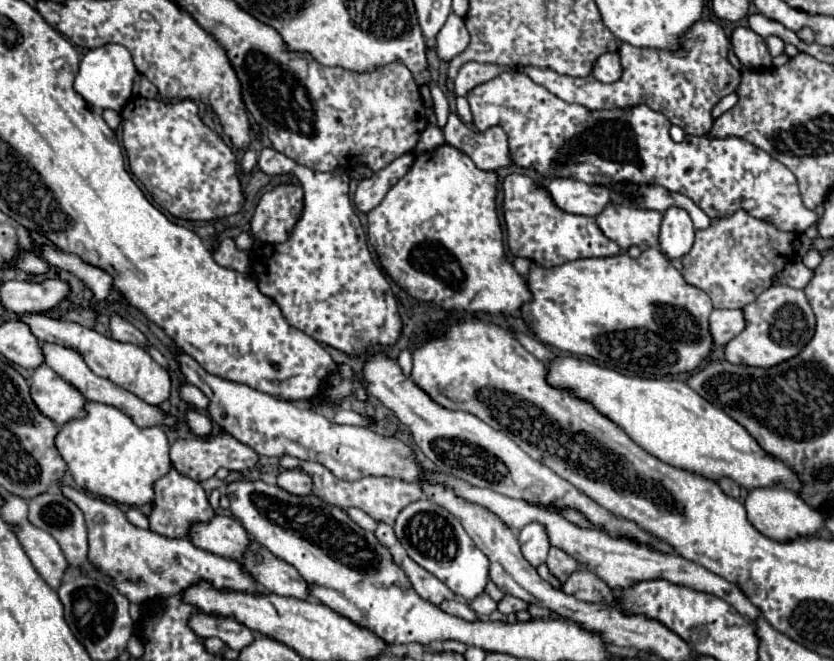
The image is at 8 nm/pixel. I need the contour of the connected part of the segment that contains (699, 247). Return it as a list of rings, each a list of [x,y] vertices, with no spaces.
[[[737,210],[731,216],[711,220],[709,228],[697,230],[693,248],[681,258],[683,262],[681,274],[689,284],[705,290],[713,300],[715,308],[743,308],[751,304],[763,290],[767,290],[771,286],[771,278],[779,270],[783,270],[785,260],[793,258],[793,240],[795,240],[793,232],[781,232],[773,224],[749,216],[745,210]]]

